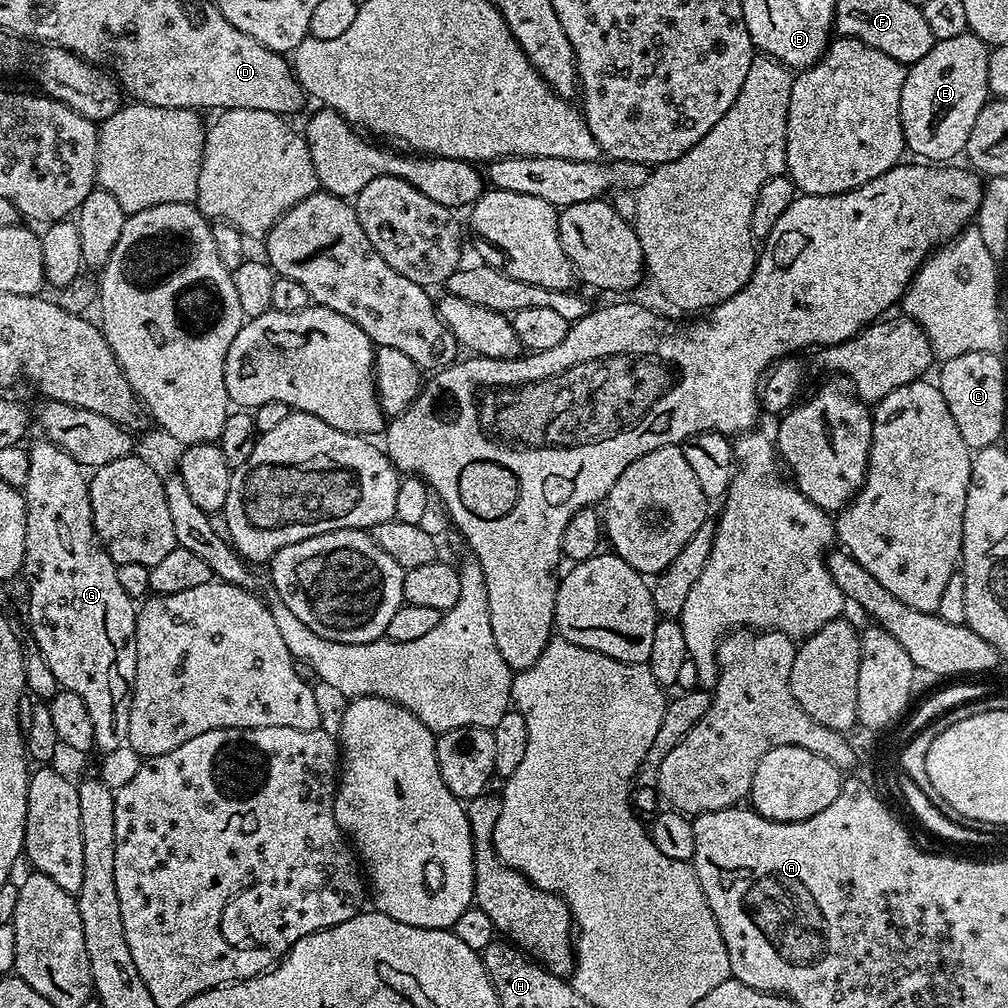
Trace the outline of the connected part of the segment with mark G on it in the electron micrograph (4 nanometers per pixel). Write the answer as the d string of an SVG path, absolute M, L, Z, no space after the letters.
M39 438L33 444L27 445L28 457L30 458L30 475L26 486L22 489L26 502L26 554L22 569L23 579L28 579L28 624L32 627L32 636L36 639L35 651L49 664L54 678L59 687L65 692L78 694L82 702L86 702L86 710L90 710L90 719L94 722L94 742L101 753L107 754L125 747L128 739L128 727L130 726L130 702L132 701L132 683L136 673L136 613L137 605L122 590L118 583L116 563L108 556L99 536L96 535L92 507L90 506L90 494L88 493L89 477L85 469L66 450L62 450L56 444L51 444L46 438Z

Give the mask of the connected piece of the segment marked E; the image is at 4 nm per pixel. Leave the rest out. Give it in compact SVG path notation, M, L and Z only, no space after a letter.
M963 32L958 34L958 38L946 38L945 40L937 40L936 45L930 50L930 54L926 54L926 58L922 58L917 64L911 65L906 74L906 82L902 86L902 102L900 103L900 121L902 122L902 134L904 135L904 147L909 153L913 152L913 157L919 158L924 162L952 162L956 155L963 153L968 146L970 138L970 130L974 130L974 122L978 118L978 114L984 108L990 99L988 91L988 83L986 82L986 62L990 48L983 40L979 40L977 36L971 32Z

